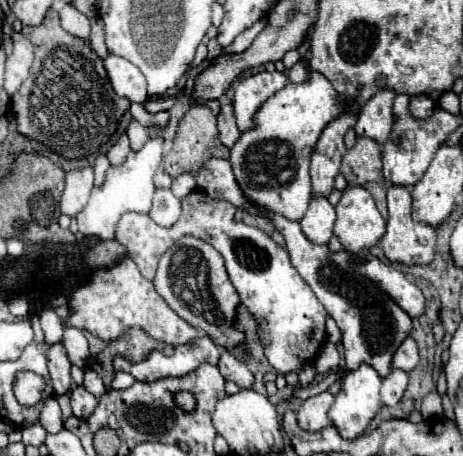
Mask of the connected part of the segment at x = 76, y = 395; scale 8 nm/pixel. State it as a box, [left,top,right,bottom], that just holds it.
[71,387,97,419]

